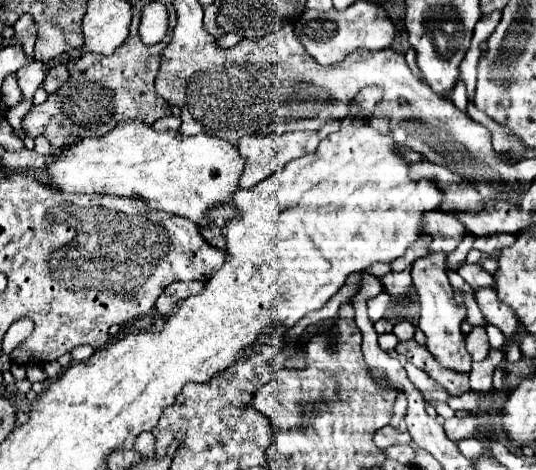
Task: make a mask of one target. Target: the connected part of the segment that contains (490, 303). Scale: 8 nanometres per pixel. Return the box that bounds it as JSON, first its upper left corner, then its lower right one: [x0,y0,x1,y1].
[474,287,518,337]

